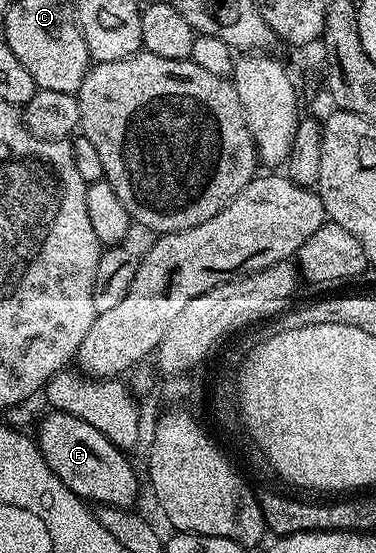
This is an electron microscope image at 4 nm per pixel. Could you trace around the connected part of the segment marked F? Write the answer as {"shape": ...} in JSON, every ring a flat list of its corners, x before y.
{"shape":[[48,411,44,420,37,424,39,452,45,458,49,470,73,490,83,501,95,506,118,506,134,509,139,496,139,476,135,468,126,460,124,449,117,447,97,426,89,426,73,414]]}

